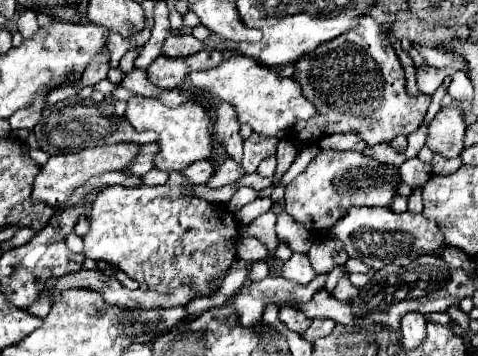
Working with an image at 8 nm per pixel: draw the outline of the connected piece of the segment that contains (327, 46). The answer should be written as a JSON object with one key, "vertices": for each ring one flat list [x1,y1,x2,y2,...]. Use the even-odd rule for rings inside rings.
{"vertices":[[360,16,356,28,320,44,312,54,304,54,294,62,292,78,302,86,304,98,316,106,316,116,300,120,288,130,288,136,302,146,316,144,328,134,356,132,372,148,394,136,416,132,430,104,430,96,410,98,406,94,402,64,384,30,370,16]]}

